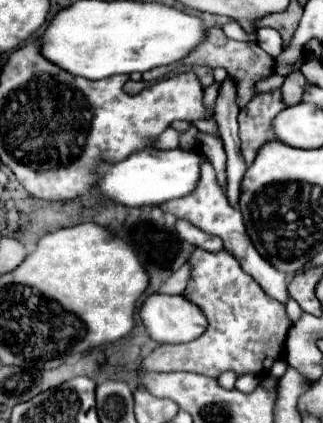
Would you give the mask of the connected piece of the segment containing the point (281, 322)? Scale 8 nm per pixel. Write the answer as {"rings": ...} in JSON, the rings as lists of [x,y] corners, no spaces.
{"rings":[[[196,249],[192,253],[192,257],[188,259],[188,263],[192,263],[192,277],[188,283],[188,289],[184,291],[184,295],[194,301],[202,313],[208,319],[208,329],[202,337],[190,341],[190,343],[178,343],[178,345],[160,345],[158,349],[152,351],[152,355],[148,355],[142,361],[140,371],[194,371],[194,373],[202,373],[208,377],[218,377],[222,371],[234,371],[236,375],[242,373],[254,373],[258,377],[266,377],[270,373],[270,367],[276,359],[282,357],[284,351],[284,341],[286,341],[286,333],[292,327],[292,323],[286,317],[284,305],[278,303],[276,299],[270,299],[260,285],[256,285],[256,281],[242,271],[240,263],[226,251],[218,251],[218,253],[208,253],[204,249]]]}

